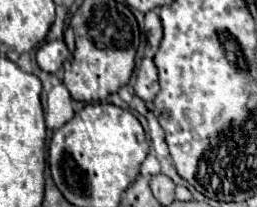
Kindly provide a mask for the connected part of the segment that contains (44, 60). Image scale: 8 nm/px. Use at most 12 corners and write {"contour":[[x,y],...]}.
{"contour":[[63,41],[43,43],[37,63],[43,71],[61,69],[69,51]]}

